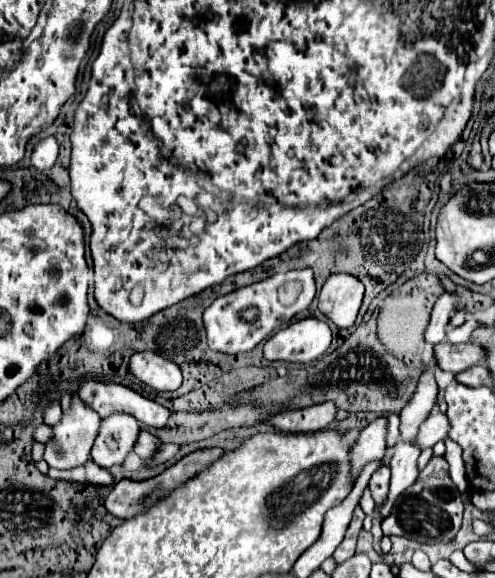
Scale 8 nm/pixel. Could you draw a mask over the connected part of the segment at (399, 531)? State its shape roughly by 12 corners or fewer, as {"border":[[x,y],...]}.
{"border":[[434,456],[382,522],[424,544],[460,532],[464,504]]}

